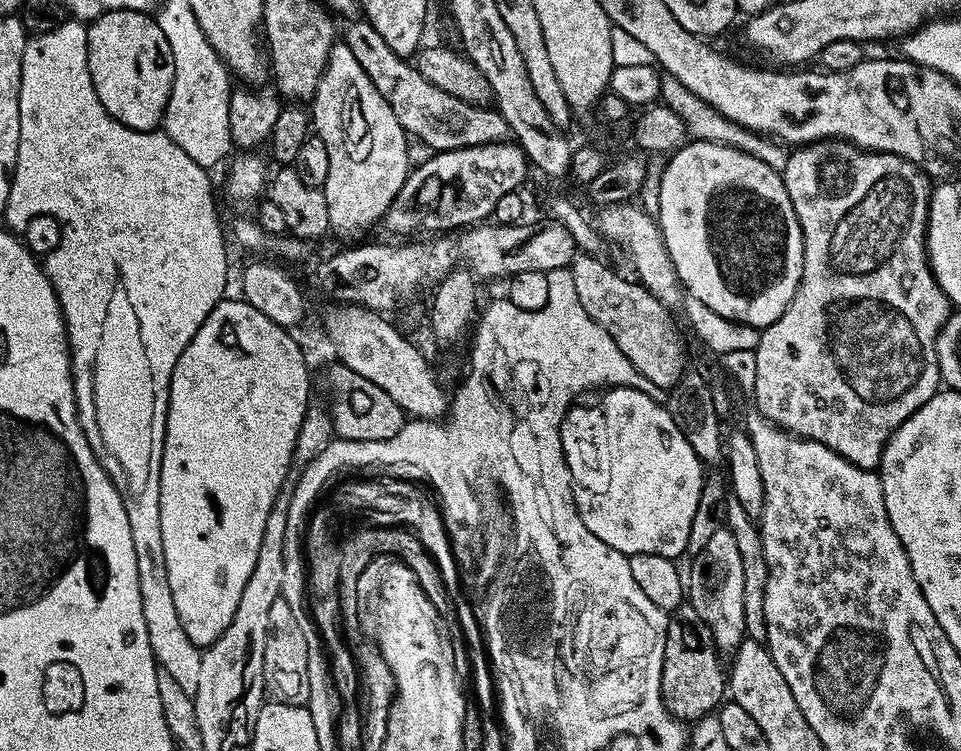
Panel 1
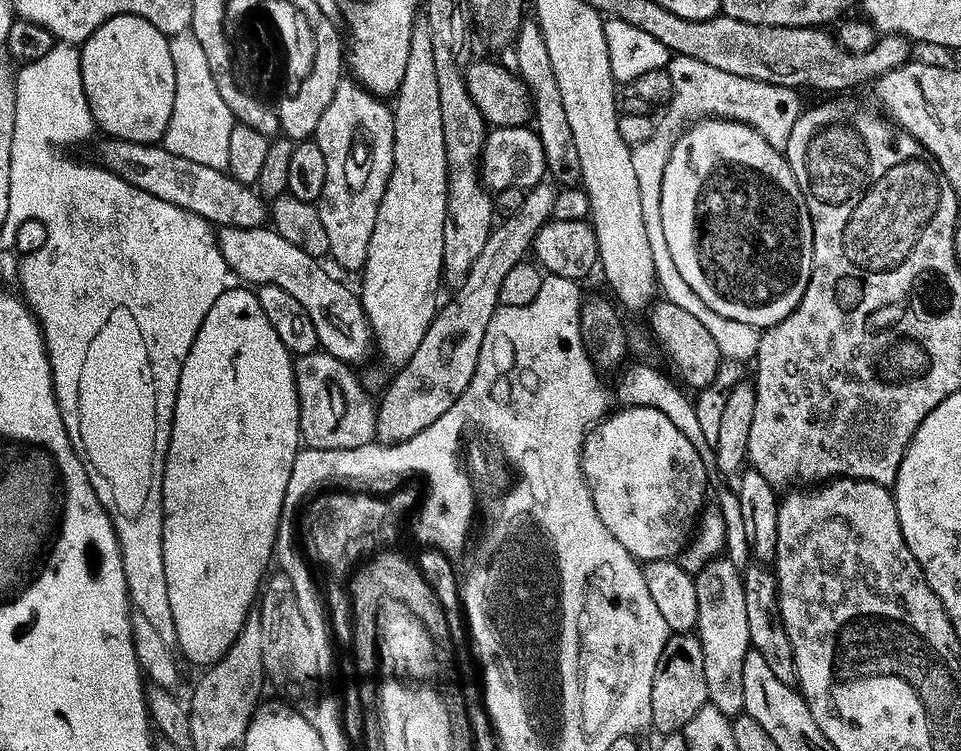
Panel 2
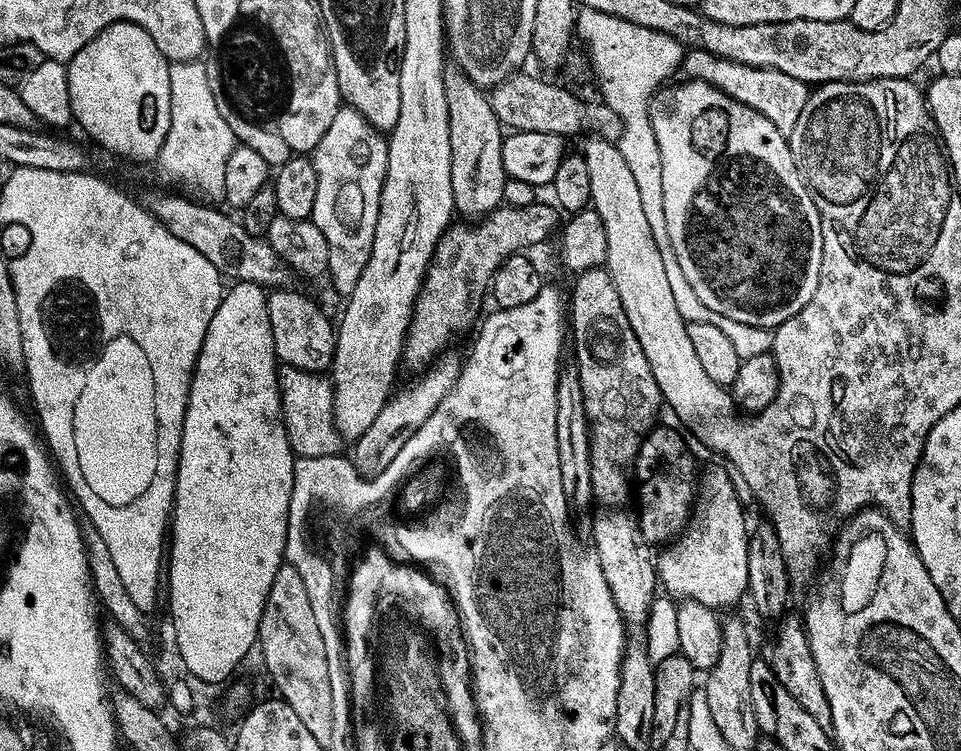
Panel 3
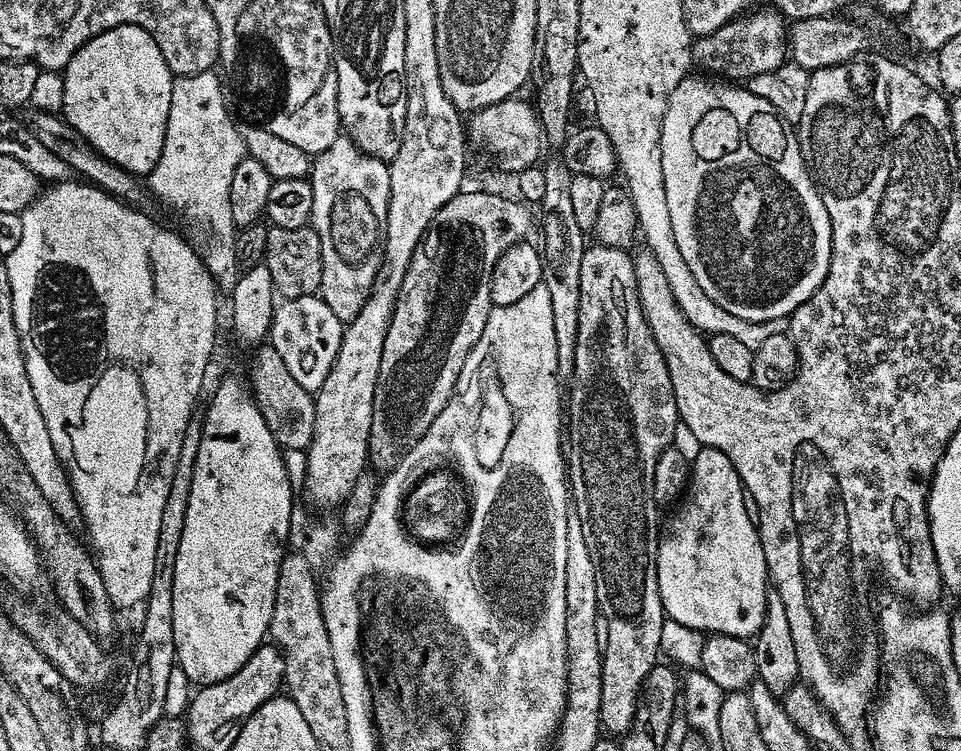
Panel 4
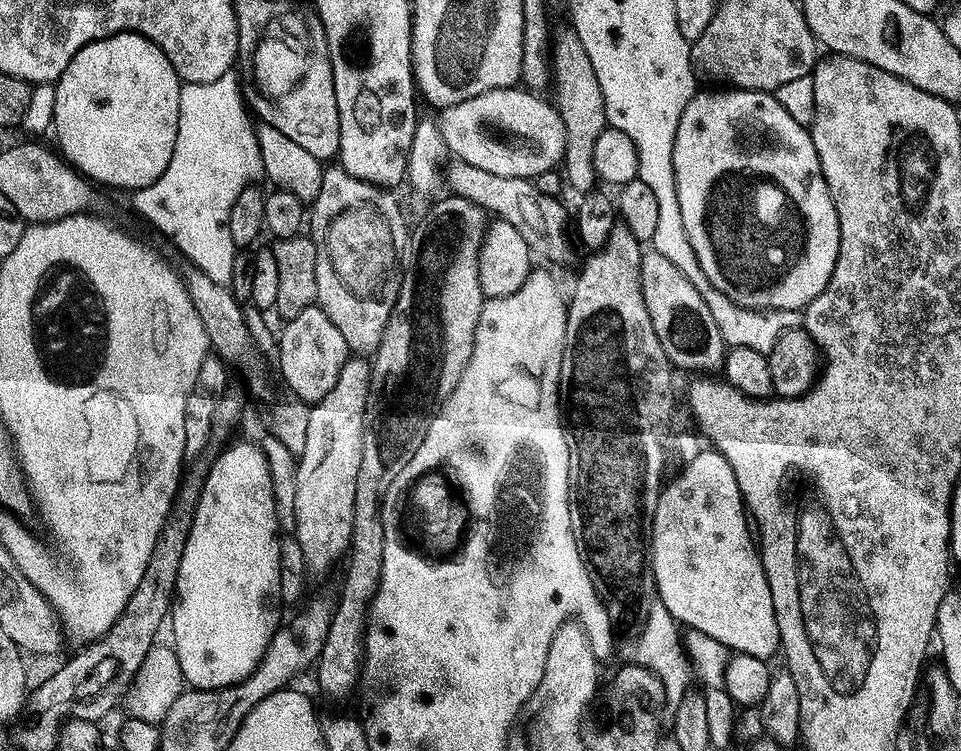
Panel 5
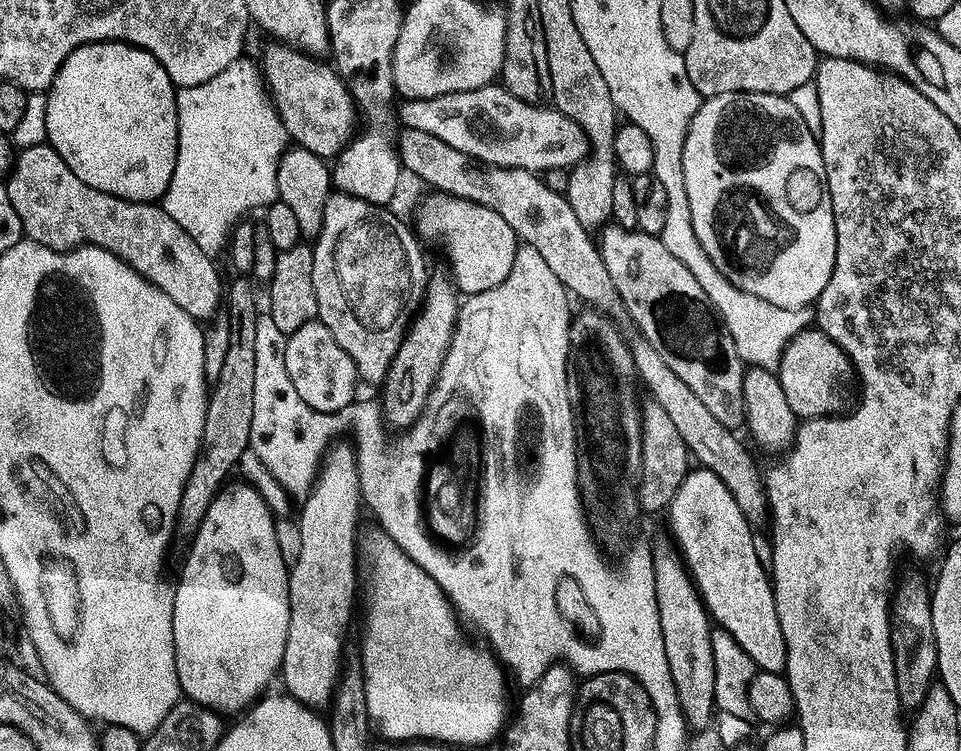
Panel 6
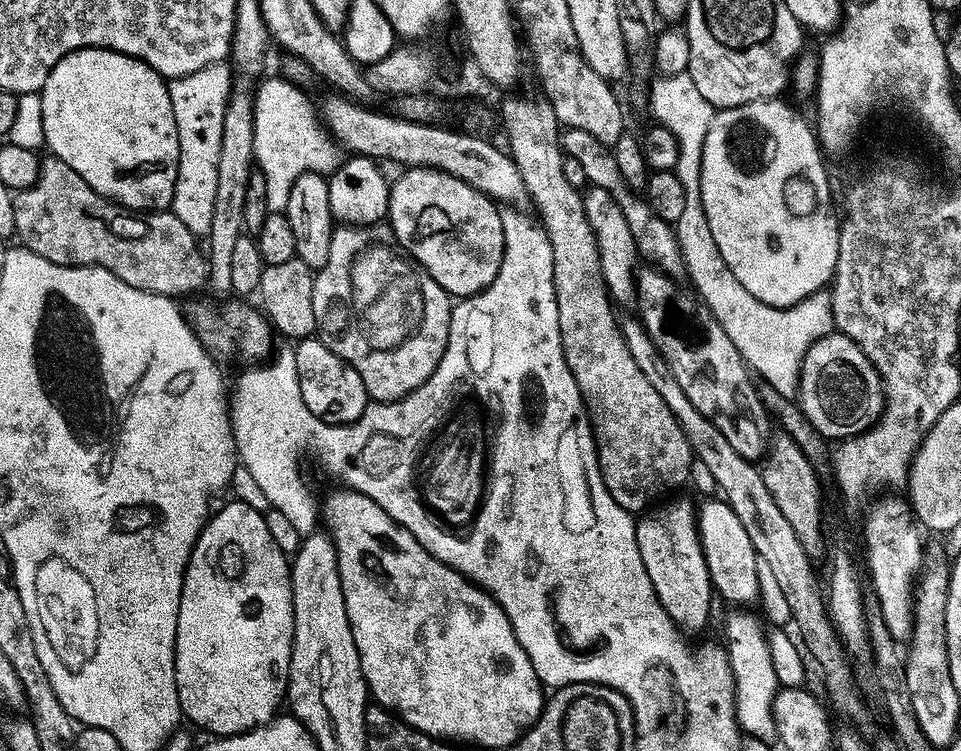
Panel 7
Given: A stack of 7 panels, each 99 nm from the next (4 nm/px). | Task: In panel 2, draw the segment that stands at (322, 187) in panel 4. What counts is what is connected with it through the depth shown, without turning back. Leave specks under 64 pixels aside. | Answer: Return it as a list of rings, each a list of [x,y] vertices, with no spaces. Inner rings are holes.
[[[341,79],[340,84],[334,90],[334,96],[330,98],[330,104],[326,106],[326,112],[322,114],[322,118],[318,122],[314,133],[316,144],[322,150],[322,155],[326,158],[326,186],[324,187],[324,195],[318,201],[320,217],[322,218],[322,226],[326,226],[326,238],[328,239],[328,256],[336,259],[336,264],[340,268],[345,268],[348,272],[359,273],[363,269],[366,262],[366,254],[370,246],[370,234],[374,234],[374,218],[378,214],[378,206],[382,202],[382,194],[388,185],[388,179],[392,173],[392,163],[394,162],[394,122],[392,121],[393,109],[388,108],[383,99],[379,96],[373,96],[367,92],[361,84],[356,83],[355,79]]]

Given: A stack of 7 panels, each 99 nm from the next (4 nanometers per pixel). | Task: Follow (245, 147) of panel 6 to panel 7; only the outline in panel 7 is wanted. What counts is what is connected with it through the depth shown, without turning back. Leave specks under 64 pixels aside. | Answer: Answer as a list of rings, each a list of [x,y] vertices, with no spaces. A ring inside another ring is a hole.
[[[227,63],[212,64],[194,74],[167,81],[174,122],[178,122],[179,162],[171,211],[198,238],[207,237],[218,185],[218,165],[222,146],[223,116],[232,93],[233,69]],[[277,76],[262,81],[254,92],[256,133],[253,136],[253,150],[259,175],[266,182],[269,209],[284,212],[296,179],[307,172],[335,172],[342,163],[342,148],[324,127],[317,105],[308,101],[308,96],[304,93],[307,91],[291,84],[287,78]]]

